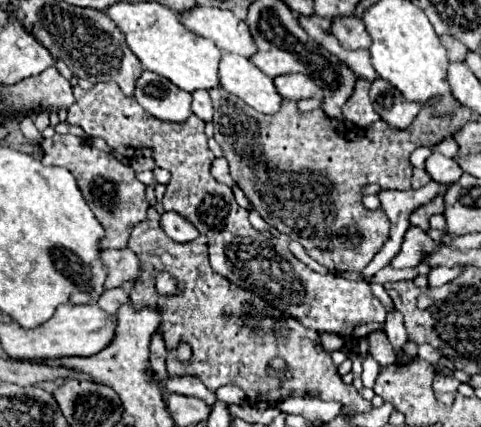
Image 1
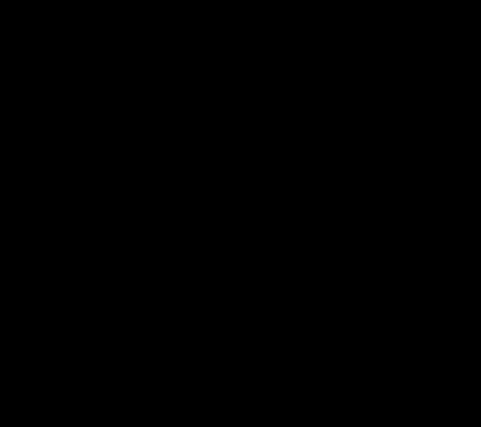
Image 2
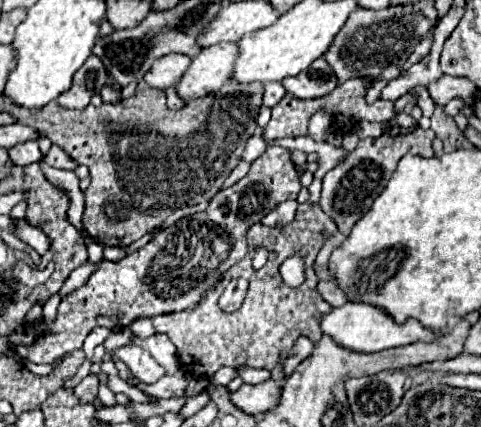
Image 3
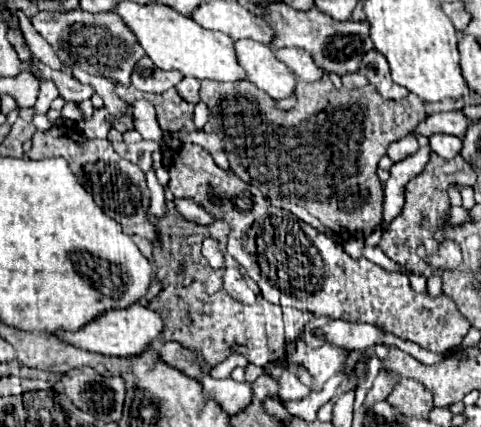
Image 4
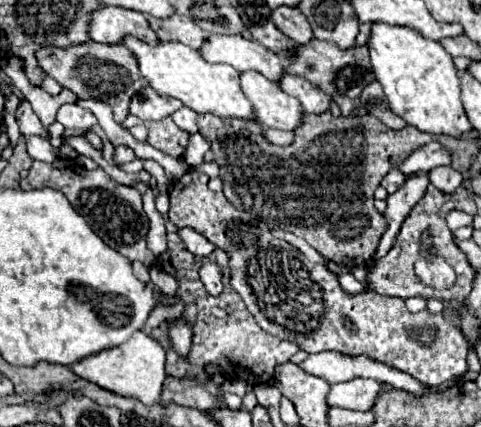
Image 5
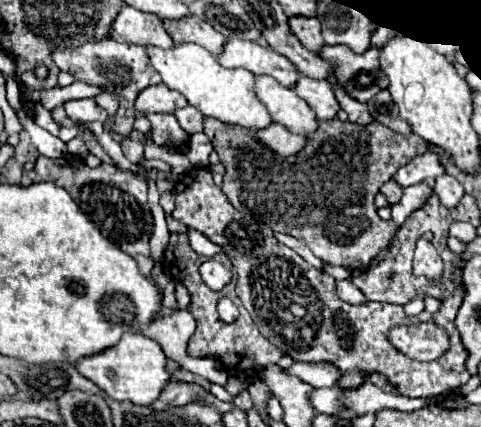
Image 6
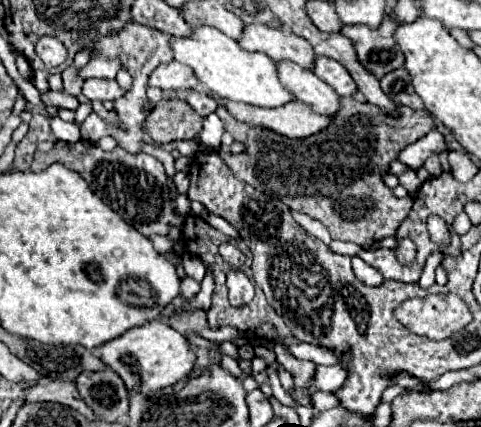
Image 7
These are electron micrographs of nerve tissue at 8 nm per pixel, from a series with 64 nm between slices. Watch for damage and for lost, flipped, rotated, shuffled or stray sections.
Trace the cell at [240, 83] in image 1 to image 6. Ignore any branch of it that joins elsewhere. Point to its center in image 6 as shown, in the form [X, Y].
[287, 107]

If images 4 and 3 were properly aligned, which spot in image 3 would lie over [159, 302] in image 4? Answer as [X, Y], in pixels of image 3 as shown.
[312, 305]

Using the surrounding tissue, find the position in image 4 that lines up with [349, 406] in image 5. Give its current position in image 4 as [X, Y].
[353, 377]

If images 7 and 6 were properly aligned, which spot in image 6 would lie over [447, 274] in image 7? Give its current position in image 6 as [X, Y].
[433, 299]

